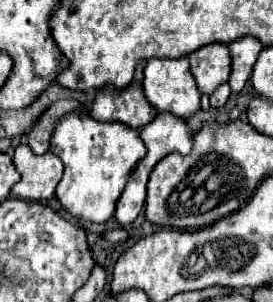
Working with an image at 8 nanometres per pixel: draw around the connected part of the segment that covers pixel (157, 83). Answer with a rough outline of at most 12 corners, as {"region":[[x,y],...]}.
{"region":[[151,58],[143,80],[159,110],[189,118],[199,88],[189,58]]}

